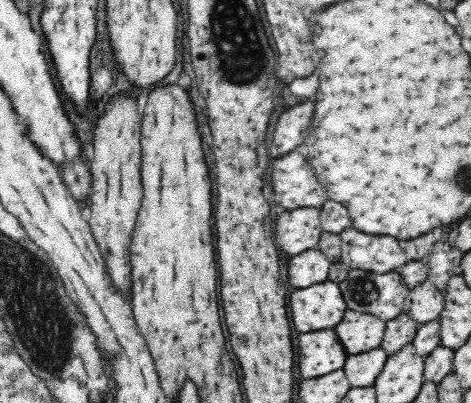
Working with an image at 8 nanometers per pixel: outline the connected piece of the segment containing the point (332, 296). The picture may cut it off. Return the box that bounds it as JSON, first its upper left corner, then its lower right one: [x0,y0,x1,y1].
[291,279,347,333]

